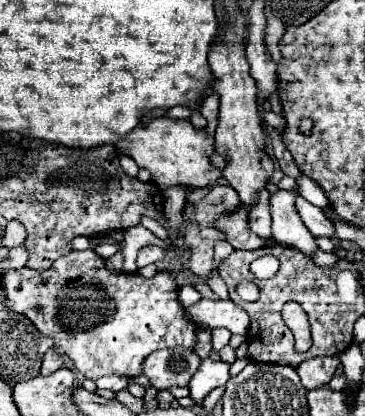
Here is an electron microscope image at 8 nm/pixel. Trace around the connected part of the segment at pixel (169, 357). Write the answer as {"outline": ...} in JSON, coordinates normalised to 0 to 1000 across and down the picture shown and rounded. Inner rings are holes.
{"outline":[[[501,834],[436,839],[392,868],[392,901],[408,911],[414,930],[452,940],[479,925],[512,930],[545,877],[551,863],[529,844],[501,844]]]}

